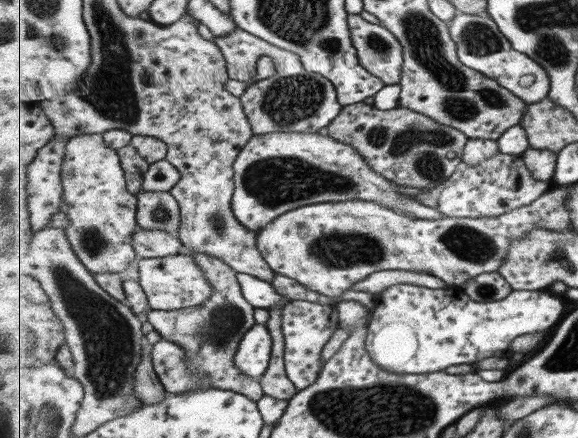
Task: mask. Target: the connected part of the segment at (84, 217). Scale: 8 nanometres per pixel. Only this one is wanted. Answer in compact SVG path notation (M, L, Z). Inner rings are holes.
M104 134L76 135L68 141L61 175L65 188L61 212L65 212L71 221L69 228L65 228L65 233L77 257L94 274L125 272L125 269L135 261L136 251L132 237L138 228L138 197L128 191L119 151L105 143Z

